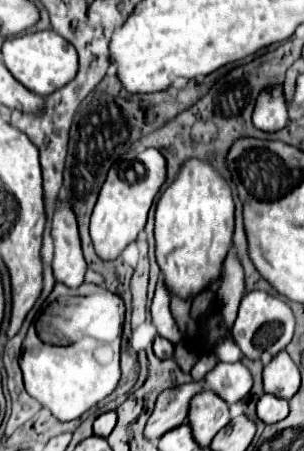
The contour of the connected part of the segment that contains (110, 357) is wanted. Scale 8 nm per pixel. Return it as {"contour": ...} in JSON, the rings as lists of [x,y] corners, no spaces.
{"contour":[[[81,339],[69,347],[51,347],[41,343],[39,353],[23,353],[19,357],[25,389],[59,421],[73,421],[117,389],[121,381],[119,345],[121,339],[115,339],[111,343]]]}

